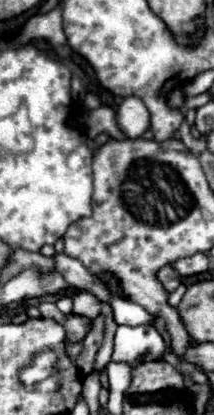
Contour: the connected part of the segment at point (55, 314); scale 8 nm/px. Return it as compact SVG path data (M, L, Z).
M43 302L43 304L39 304L39 310L41 310L43 318L53 318L59 324L63 324L65 318L67 318L63 312L59 312L59 308L55 306L55 302Z

